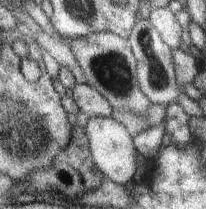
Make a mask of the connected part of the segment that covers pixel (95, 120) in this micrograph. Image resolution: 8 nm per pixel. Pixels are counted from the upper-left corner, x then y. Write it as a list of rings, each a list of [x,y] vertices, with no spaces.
[[[113,115],[91,117],[86,125],[96,165],[117,184],[130,184],[138,173],[139,149],[130,130]]]

